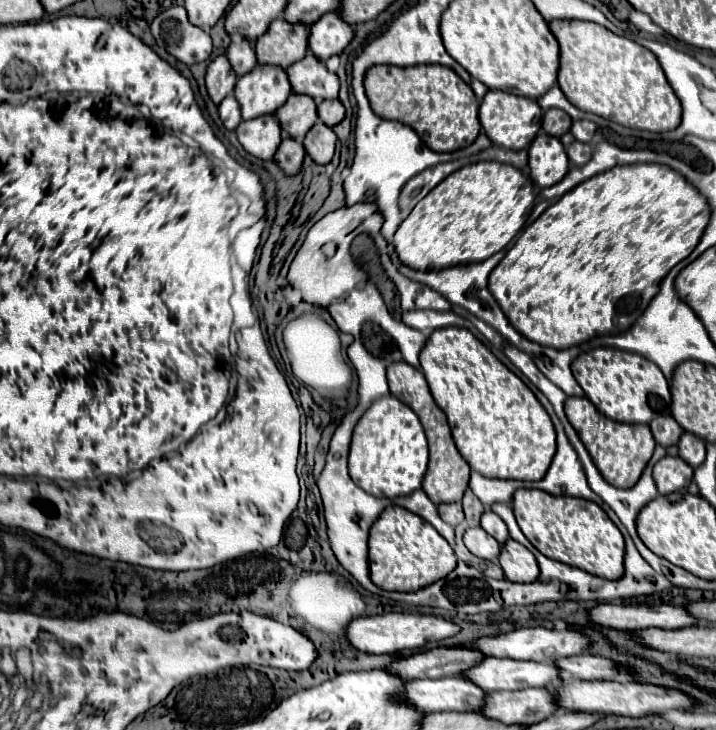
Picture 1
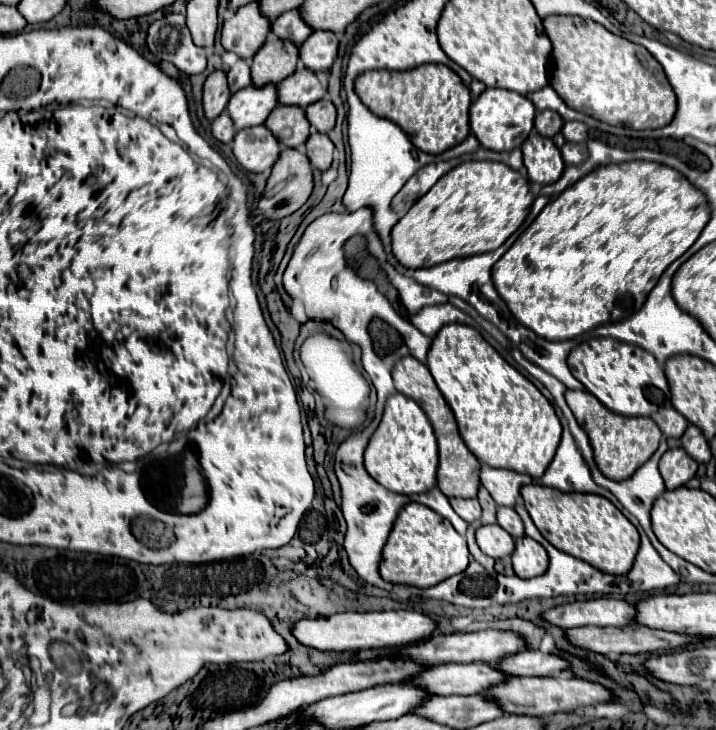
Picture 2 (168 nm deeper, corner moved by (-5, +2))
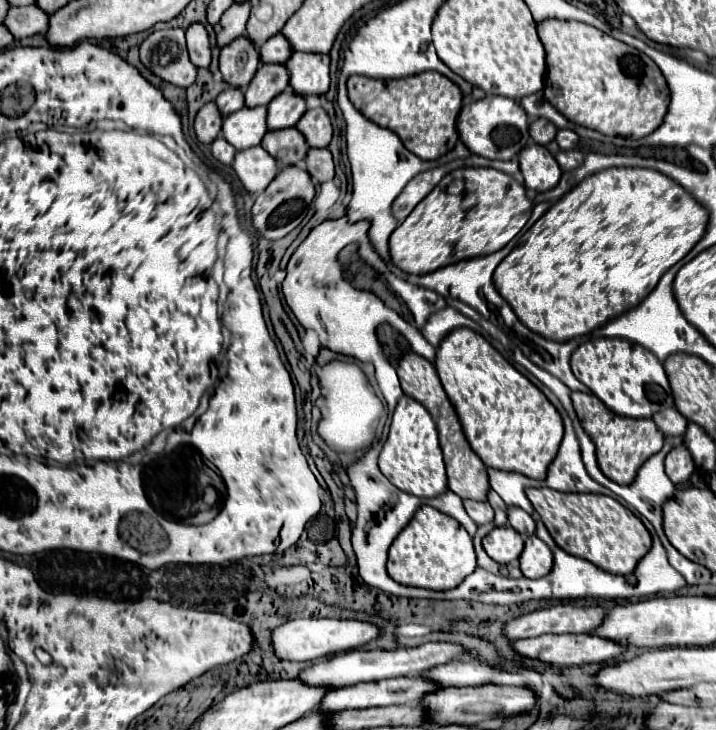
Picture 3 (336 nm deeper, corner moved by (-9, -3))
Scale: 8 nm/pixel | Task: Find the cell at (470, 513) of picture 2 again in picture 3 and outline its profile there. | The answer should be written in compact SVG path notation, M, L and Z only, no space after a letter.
M463 500L463 506L465 506L465 512L469 512L471 520L481 526L481 524L487 524L493 520L493 510L489 506L489 502L475 502L475 500Z

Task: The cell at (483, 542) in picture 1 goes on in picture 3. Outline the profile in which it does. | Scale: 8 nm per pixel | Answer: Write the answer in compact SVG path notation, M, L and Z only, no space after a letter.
M505 524L493 528L483 538L483 548L495 562L509 564L511 560L517 560L519 554L523 552L523 538L509 524Z

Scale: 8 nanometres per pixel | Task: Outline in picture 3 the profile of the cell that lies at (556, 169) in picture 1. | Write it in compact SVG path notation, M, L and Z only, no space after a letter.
M541 144L525 146L519 154L519 166L525 178L525 186L535 192L547 192L549 188L555 188L561 178L557 160Z

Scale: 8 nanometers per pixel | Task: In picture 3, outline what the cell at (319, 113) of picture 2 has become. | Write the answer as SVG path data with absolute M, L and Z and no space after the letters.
M321 106L313 108L313 110L307 110L305 116L301 116L301 120L297 122L297 128L303 132L303 136L305 136L305 140L311 148L329 146L331 136L333 136L331 120Z

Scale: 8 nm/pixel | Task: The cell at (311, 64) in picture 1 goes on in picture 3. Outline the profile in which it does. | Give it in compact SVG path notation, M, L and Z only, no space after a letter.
M287 88L279 96L275 96L275 100L269 104L267 128L269 130L281 130L281 128L295 126L305 110L307 110L305 98L295 94L291 88Z

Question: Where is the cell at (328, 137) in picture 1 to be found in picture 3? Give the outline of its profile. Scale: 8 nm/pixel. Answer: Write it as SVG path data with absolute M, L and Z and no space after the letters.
M309 148L305 162L307 162L307 172L313 176L315 182L323 184L327 180L333 180L335 170L329 148Z

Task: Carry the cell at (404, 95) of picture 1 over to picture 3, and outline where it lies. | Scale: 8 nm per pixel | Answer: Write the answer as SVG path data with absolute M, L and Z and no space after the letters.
M423 72L401 80L375 80L367 76L351 76L347 80L349 100L371 122L397 132L405 148L423 160L437 160L451 152L459 140L457 116L463 94L449 78L437 72Z

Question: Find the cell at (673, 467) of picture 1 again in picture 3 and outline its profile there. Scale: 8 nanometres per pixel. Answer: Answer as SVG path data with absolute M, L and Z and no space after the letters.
M679 446L679 448L673 448L667 458L665 458L665 472L669 476L669 480L677 486L677 484L683 484L689 480L689 476L693 474L695 470L695 462L689 454L689 450L685 446Z

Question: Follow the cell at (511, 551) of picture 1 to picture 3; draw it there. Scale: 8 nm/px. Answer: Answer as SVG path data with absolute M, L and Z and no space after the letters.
M529 536L525 540L525 548L521 552L519 562L525 578L541 578L551 572L553 554L545 542L541 542L537 536Z

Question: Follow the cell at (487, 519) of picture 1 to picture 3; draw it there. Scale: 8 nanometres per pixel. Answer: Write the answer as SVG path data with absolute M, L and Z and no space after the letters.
M509 508L509 510L507 510L507 516L509 516L509 524L511 524L523 538L535 534L535 522L533 522L533 518L531 518L525 510L521 510L521 508Z

